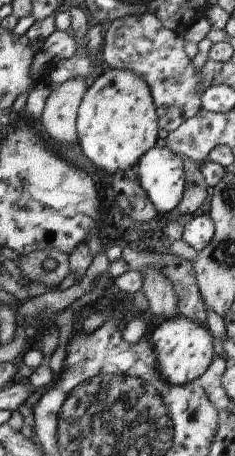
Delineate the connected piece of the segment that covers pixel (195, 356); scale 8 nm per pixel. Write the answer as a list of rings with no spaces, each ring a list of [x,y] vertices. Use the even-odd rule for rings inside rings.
[[[182,315],[166,319],[152,331],[150,343],[154,346],[155,365],[160,369],[160,375],[170,385],[186,385],[201,377],[212,365],[216,354],[213,346],[213,333],[205,323],[198,323]]]

